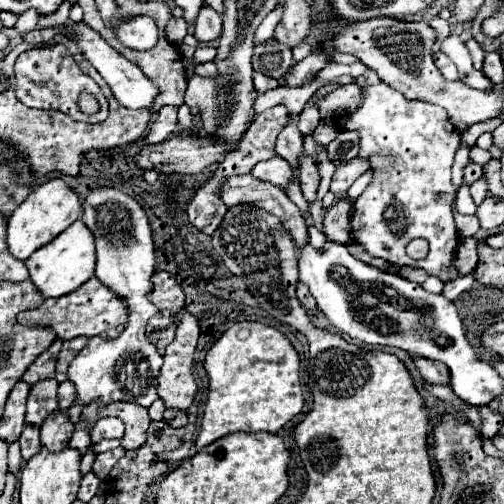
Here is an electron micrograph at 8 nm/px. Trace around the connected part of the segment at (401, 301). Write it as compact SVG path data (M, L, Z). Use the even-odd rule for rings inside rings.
M327 241L323 251L315 251L311 245L301 249L299 281L309 285L319 309L351 339L369 345L391 345L411 355L445 363L455 383L455 395L473 407L485 407L501 395L503 383L499 373L477 357L475 349L465 339L457 307L447 297L427 293L421 285L395 273L365 265L357 261L345 245L333 241ZM357 305L363 309L361 313L355 311Z

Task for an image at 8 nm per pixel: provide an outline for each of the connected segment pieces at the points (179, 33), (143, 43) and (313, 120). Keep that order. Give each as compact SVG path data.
M171 17L169 23L167 23L167 39L173 43L173 45L181 45L183 43L183 37L187 35L187 23L185 19L181 17Z
M143 17L143 21L131 19L117 27L117 37L121 43L125 43L125 47L149 51L157 43L157 25L149 17Z
M307 103L301 117L299 117L299 131L303 135L311 135L315 131L315 127L319 125L319 111L317 111L317 105L311 105Z

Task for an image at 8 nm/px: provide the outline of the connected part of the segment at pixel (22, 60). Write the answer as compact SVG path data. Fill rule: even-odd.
M37 45L31 51L25 51L17 57L15 63L15 95L17 99L33 109L55 109L55 111L63 111L65 115L69 115L75 121L85 121L85 123L101 123L107 119L109 113L109 103L107 97L103 95L101 87L85 73L81 73L81 69L77 67L73 55L67 51L65 45ZM87 91L97 95L99 103L101 103L101 111L97 115L85 115L79 111L77 107L77 97Z

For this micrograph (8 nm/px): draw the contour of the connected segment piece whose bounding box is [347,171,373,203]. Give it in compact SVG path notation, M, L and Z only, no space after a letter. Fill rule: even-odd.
M367 171L363 177L359 177L359 179L349 187L349 191L347 191L347 199L349 199L351 203L353 203L353 201L363 193L363 191L365 191L367 183L371 181L371 175L373 175L373 173L371 173L371 171Z

